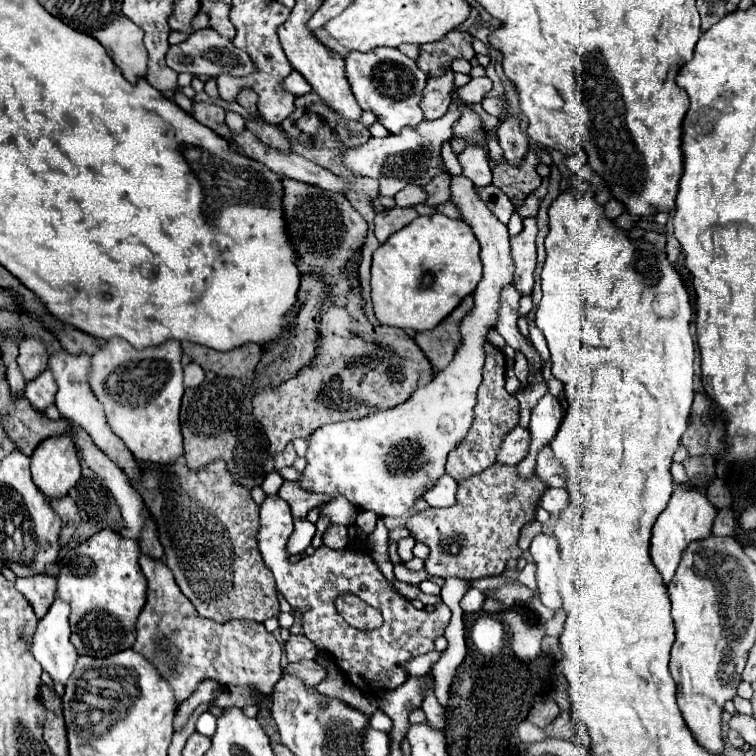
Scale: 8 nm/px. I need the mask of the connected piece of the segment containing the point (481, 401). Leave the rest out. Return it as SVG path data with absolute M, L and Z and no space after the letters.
M490 342L484 346L486 350L486 364L484 364L484 380L478 390L478 404L476 404L476 418L468 432L468 436L448 454L446 474L454 480L464 480L468 476L480 474L488 466L496 462L496 454L502 446L502 438L518 424L520 418L520 404L514 396L504 390L504 354L496 350Z

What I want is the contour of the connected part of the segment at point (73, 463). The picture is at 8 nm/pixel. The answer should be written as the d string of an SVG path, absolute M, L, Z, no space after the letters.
M50 436L32 454L32 480L48 496L66 496L80 478L80 460L72 436Z

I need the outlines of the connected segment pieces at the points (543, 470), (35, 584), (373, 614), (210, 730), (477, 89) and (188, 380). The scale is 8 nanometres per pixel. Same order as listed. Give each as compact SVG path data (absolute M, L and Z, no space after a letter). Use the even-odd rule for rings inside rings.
M544 446L536 458L536 472L550 488L566 488L566 470L556 460L550 446Z
M32 576L32 578L18 578L16 590L30 602L36 616L42 618L54 602L56 596L56 578L52 576Z
M348 594L338 596L336 608L348 624L359 630L373 630L383 624L381 612L364 604L358 596L348 596Z
M209 712L202 713L196 721L195 730L211 737L216 730L216 717Z
M488 76L484 78L472 78L466 86L456 90L456 98L468 106L480 104L482 98L492 90L492 80Z
M190 362L190 364L184 366L184 386L194 388L194 386L198 386L202 380L204 380L204 370L202 370L198 364Z

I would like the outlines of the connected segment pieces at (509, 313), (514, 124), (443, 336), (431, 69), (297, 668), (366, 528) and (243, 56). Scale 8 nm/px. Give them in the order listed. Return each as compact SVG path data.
M506 286L502 292L502 308L500 308L500 320L498 320L498 334L504 336L504 340L508 342L508 346L512 346L516 352L522 352L528 360L530 366L530 374L540 372L542 368L542 360L540 354L536 352L536 348L532 346L532 342L520 334L516 322L518 322L518 300L520 294L514 290L514 286Z
M512 114L506 116L506 120L496 130L500 146L504 150L504 158L510 164L520 164L524 154L528 152L528 138L520 130L520 120Z
M466 296L458 308L442 322L438 324L434 330L426 330L416 334L416 344L422 348L422 352L426 352L430 364L436 370L444 370L448 366L448 362L452 360L456 348L460 346L460 322L462 318L472 310L474 300L472 296Z
M452 30L438 42L422 44L416 64L426 76L442 76L450 68L452 60L456 58L472 60L476 56L472 48L472 40L474 38L468 32Z
M310 660L310 662L294 662L294 664L288 664L286 666L286 672L290 674L294 674L294 676L298 676L304 684L308 684L308 686L318 686L322 680L324 680L324 676L326 676L326 670L320 666L320 664L316 664L314 660Z
M360 510L358 516L356 516L356 526L364 532L364 534L372 534L374 528L376 528L376 520L378 516L370 510Z
M210 28L198 30L194 34L190 34L188 40L170 46L166 52L166 64L174 70L174 72L190 72L194 76L220 76L220 74L230 74L230 76L248 76L252 74L252 60L248 60L248 54L244 50L238 50L232 40L224 40L222 36L216 36L216 32L212 32Z

